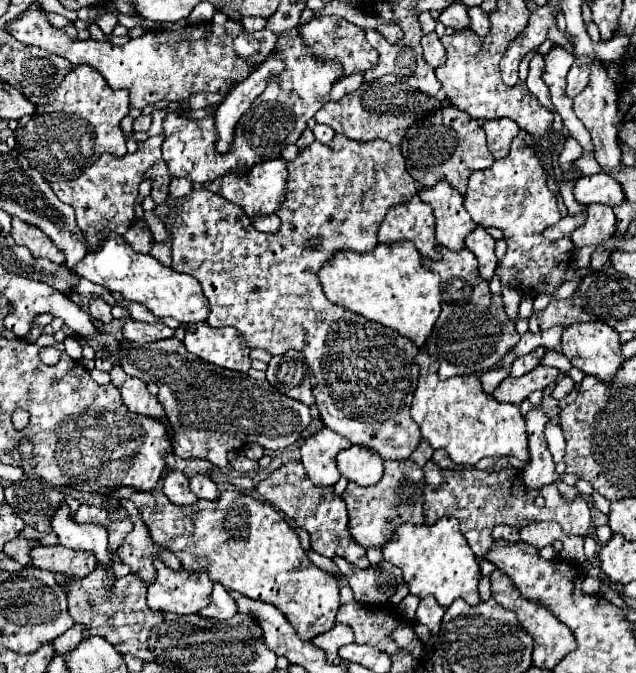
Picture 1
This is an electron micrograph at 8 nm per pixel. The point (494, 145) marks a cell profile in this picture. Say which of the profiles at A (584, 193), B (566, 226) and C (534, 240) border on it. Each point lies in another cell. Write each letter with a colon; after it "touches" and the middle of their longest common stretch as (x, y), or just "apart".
A: apart
B: apart
C: touches (509, 149)

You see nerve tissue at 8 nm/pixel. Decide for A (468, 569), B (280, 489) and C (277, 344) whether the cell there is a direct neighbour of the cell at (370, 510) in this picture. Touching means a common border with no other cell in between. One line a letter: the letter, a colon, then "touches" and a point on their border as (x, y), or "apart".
A: touches (400, 525)
B: touches (349, 524)
C: touches (396, 459)

